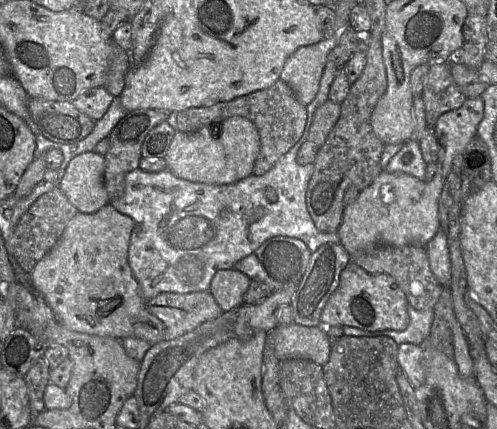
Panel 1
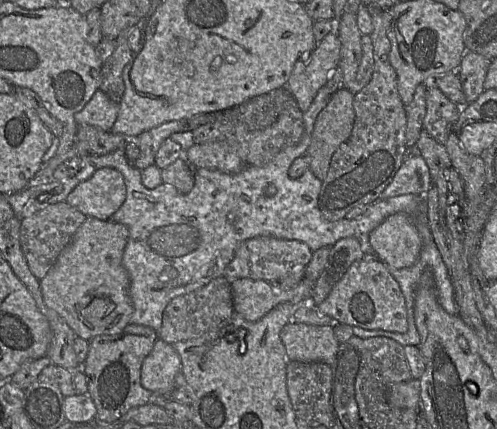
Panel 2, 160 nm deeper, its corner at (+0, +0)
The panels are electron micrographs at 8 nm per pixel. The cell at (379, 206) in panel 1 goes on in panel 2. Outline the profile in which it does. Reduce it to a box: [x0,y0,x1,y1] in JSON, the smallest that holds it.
[369,213,422,268]

